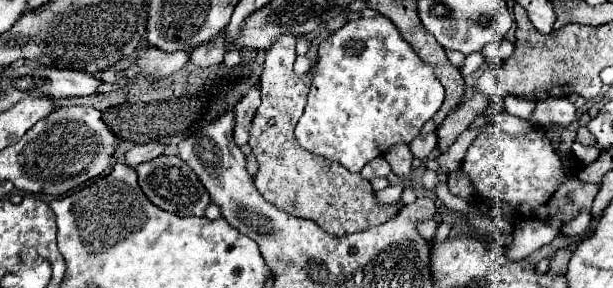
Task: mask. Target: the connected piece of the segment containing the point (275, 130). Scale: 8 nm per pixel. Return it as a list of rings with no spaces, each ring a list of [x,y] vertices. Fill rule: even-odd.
[[[281,35],[275,45],[265,53],[265,71],[261,75],[261,105],[249,129],[249,147],[257,159],[255,185],[259,193],[275,207],[295,217],[307,217],[321,225],[331,235],[351,235],[393,219],[403,201],[381,205],[375,191],[361,173],[351,173],[339,163],[319,159],[305,151],[295,139],[295,123],[299,121],[305,99],[309,73],[295,77],[295,43],[293,35]]]

